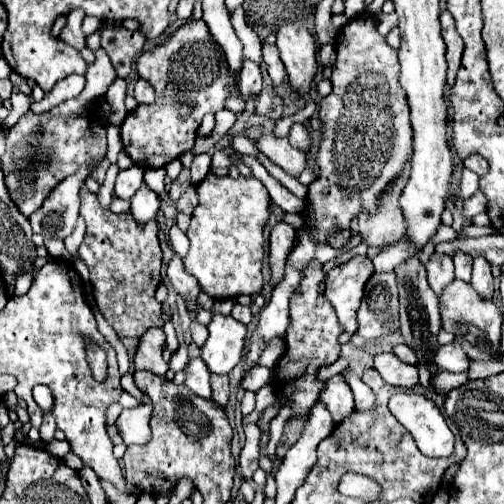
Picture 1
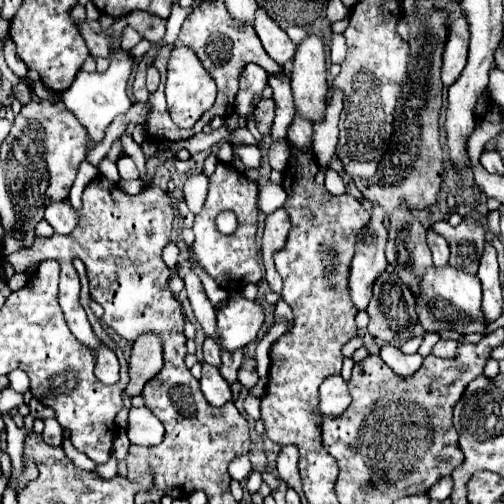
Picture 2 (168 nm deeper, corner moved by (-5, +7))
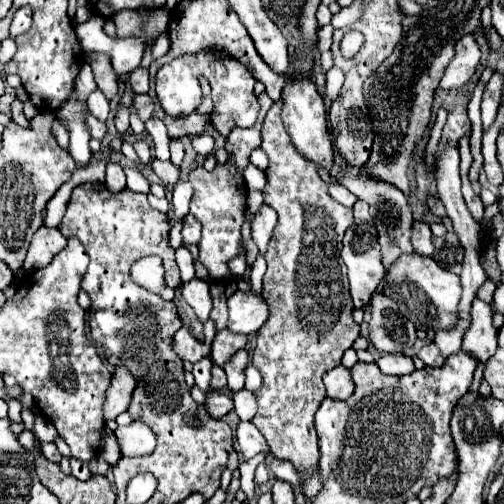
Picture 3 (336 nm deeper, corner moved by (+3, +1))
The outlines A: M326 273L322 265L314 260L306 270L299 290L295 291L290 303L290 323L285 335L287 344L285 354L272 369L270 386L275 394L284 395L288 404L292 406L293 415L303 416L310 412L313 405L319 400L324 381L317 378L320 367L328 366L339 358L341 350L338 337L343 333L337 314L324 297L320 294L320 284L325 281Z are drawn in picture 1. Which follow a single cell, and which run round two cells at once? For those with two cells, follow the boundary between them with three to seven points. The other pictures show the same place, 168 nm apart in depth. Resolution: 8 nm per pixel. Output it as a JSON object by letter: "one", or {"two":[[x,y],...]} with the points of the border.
{"A":"one"}

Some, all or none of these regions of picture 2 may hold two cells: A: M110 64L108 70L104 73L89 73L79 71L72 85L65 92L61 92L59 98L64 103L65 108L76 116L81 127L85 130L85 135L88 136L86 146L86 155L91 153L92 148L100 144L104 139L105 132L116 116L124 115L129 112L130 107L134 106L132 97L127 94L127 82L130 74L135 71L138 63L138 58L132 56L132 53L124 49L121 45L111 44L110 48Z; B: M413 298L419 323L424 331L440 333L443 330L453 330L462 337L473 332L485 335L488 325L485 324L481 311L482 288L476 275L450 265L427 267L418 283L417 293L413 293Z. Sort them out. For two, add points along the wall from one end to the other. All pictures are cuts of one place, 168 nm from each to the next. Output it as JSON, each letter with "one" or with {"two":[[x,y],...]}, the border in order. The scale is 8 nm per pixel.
{"A":"one","B":"one"}

